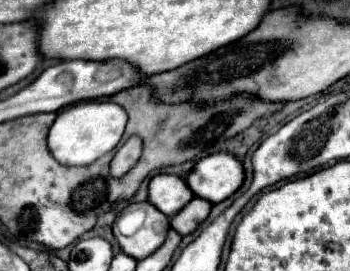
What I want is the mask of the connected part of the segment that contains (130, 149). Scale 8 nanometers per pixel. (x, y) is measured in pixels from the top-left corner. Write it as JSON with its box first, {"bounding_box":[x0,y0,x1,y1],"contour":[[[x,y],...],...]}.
{"bounding_box":[110,141,140,177],"contour":[[[126,141],[114,155],[112,163],[110,163],[110,173],[112,177],[122,177],[128,169],[132,169],[140,159],[140,151],[138,151],[138,141]]]}

